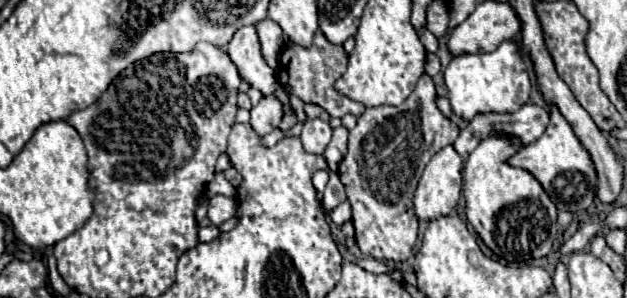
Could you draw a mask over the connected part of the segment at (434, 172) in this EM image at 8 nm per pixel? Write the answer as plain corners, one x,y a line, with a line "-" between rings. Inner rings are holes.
453,146
439,150
431,158
413,194
413,212
419,220
435,220
447,216
457,206
461,196
461,168
463,168
463,158
455,152

